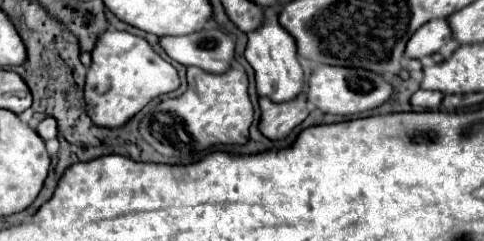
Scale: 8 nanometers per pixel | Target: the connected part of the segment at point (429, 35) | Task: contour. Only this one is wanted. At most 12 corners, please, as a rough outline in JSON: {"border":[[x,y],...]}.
{"border":[[449,21],[425,23],[407,43],[413,59],[429,57],[453,39]]}

